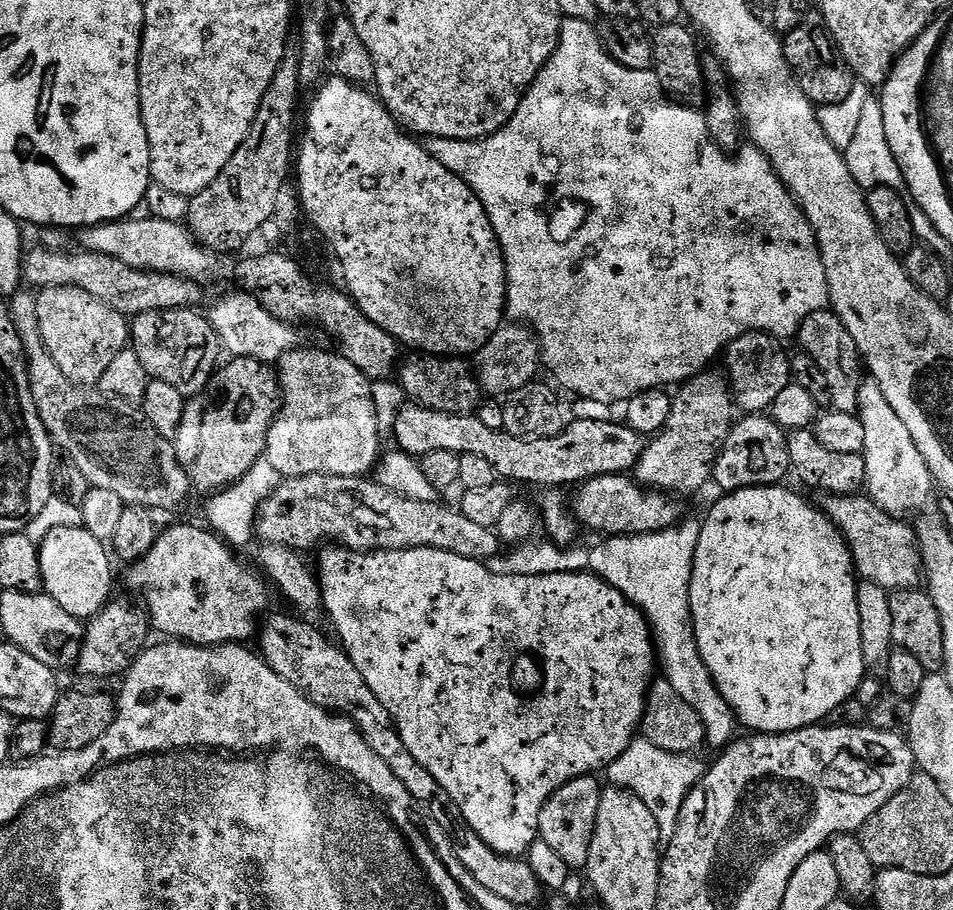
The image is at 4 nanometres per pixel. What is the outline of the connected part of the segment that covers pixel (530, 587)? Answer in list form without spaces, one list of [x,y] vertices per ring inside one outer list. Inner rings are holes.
[[[328,546],[320,556],[318,579],[324,599],[324,612],[336,627],[344,652],[358,666],[366,686],[378,694],[378,702],[390,710],[406,750],[438,778],[440,785],[462,806],[466,822],[498,854],[523,857],[540,834],[540,815],[546,802],[566,782],[576,776],[591,776],[607,769],[632,745],[648,705],[654,668],[654,637],[648,620],[637,604],[632,604],[614,586],[589,571],[546,573],[543,576],[497,574],[481,561],[462,558],[433,548],[356,552],[353,548]]]

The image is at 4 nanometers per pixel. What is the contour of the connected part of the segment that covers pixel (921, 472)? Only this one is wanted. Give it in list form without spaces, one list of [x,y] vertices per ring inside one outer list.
[[[871,378],[860,383],[858,390],[858,406],[856,412],[862,422],[864,431],[863,457],[866,462],[866,495],[882,510],[897,518],[907,517],[907,512],[916,512],[932,496],[934,481],[930,466],[926,466],[926,458],[914,446],[914,438],[910,438],[910,430],[898,418],[894,406],[886,402],[886,394],[882,394],[882,386]]]

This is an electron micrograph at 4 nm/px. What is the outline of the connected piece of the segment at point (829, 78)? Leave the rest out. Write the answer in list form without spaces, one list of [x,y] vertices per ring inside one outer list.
[[[824,23],[800,24],[783,37],[782,43],[786,62],[792,67],[796,81],[800,83],[802,90],[811,98],[813,104],[821,106],[840,103],[850,97],[854,83],[852,70],[836,49],[836,42]]]

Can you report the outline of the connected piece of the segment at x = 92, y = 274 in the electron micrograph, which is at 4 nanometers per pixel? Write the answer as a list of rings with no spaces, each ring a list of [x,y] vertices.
[[[43,246],[29,247],[24,253],[23,283],[32,290],[86,290],[86,294],[98,298],[98,302],[106,302],[106,306],[118,310],[125,318],[143,312],[171,312],[177,308],[195,309],[196,303],[200,300],[201,285],[197,281],[161,272],[134,270],[126,266],[126,262],[118,262],[118,258],[110,258],[106,254],[94,254],[83,250],[68,251]]]

